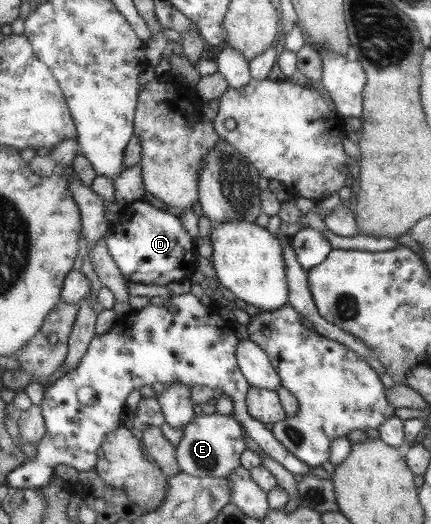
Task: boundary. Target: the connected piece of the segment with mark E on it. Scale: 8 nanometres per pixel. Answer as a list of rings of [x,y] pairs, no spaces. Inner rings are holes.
[[[213,414],[194,415],[190,423],[183,429],[176,449],[176,457],[180,471],[194,477],[226,478],[241,466],[241,455],[246,451],[244,429],[233,415]]]

